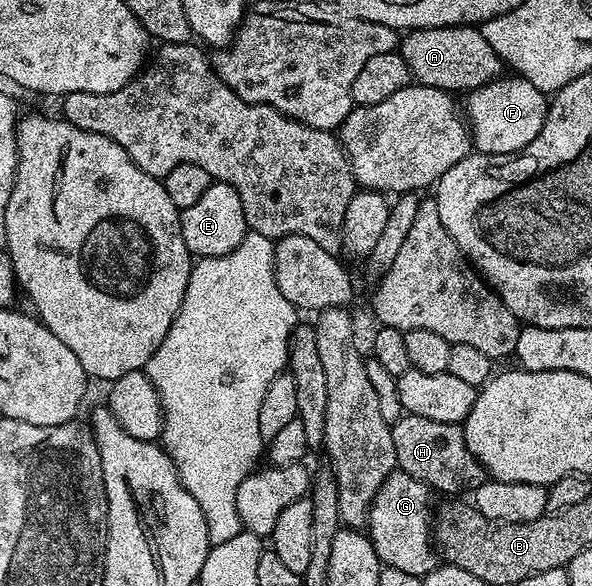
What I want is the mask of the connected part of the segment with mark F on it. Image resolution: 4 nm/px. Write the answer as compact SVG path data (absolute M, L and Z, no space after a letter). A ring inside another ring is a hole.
M499 76L465 95L464 117L470 127L472 146L479 154L514 154L523 150L544 128L547 95L540 93L526 78Z

